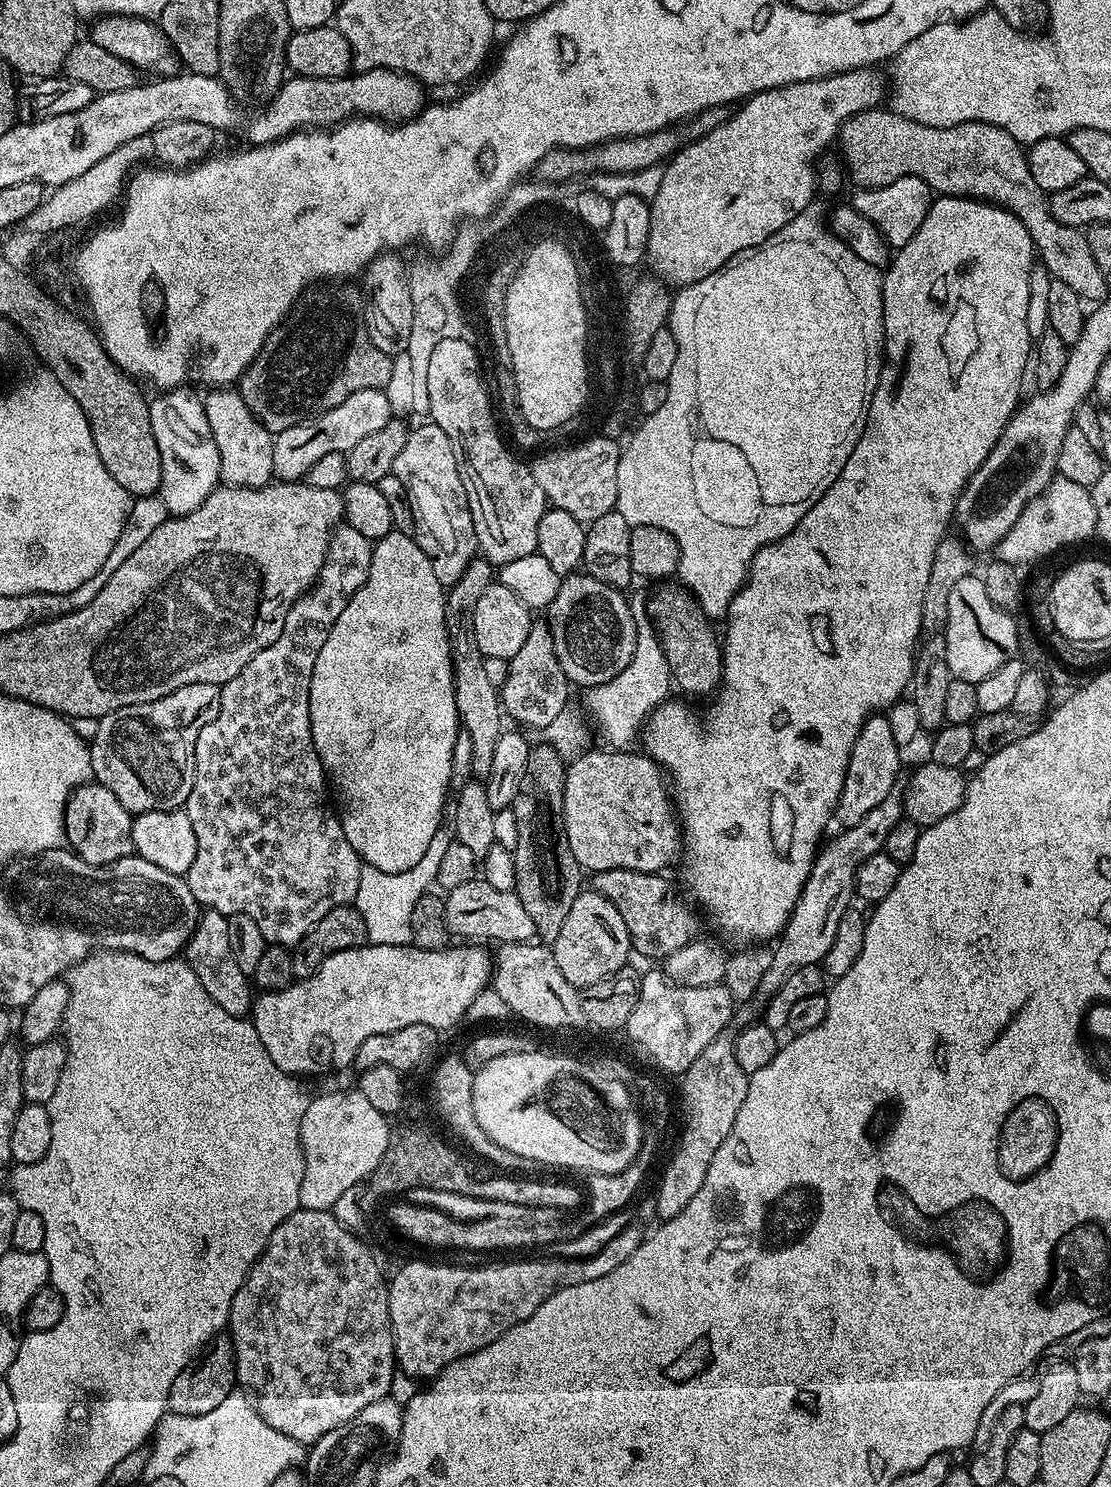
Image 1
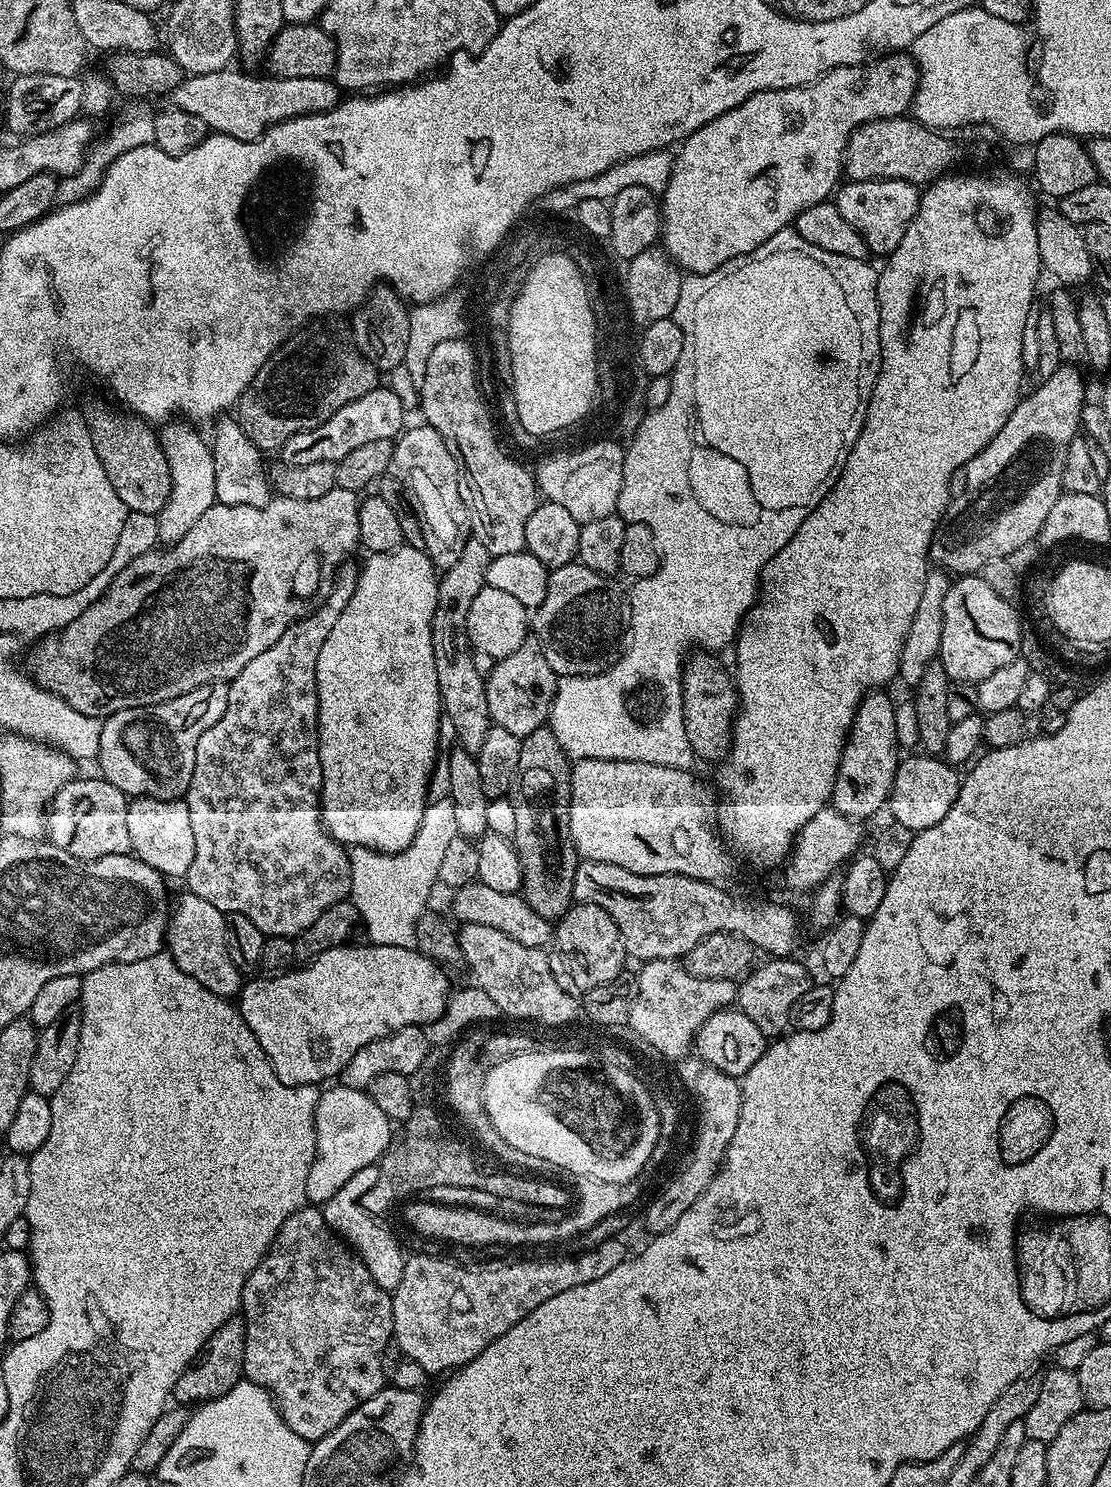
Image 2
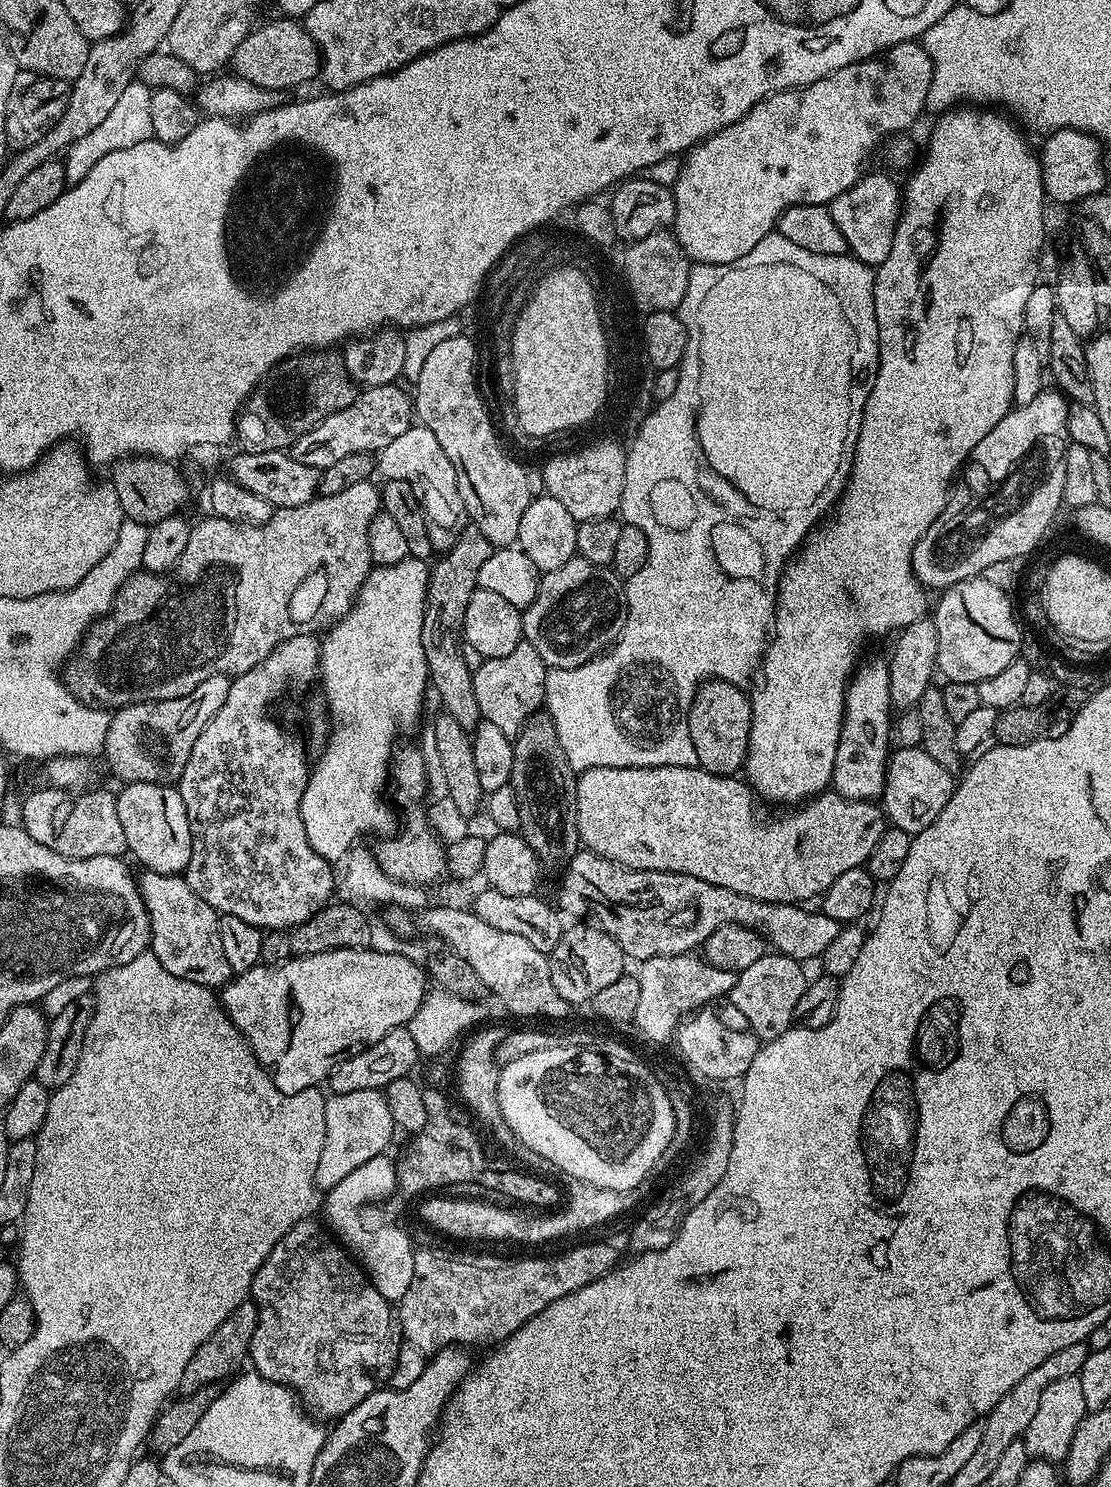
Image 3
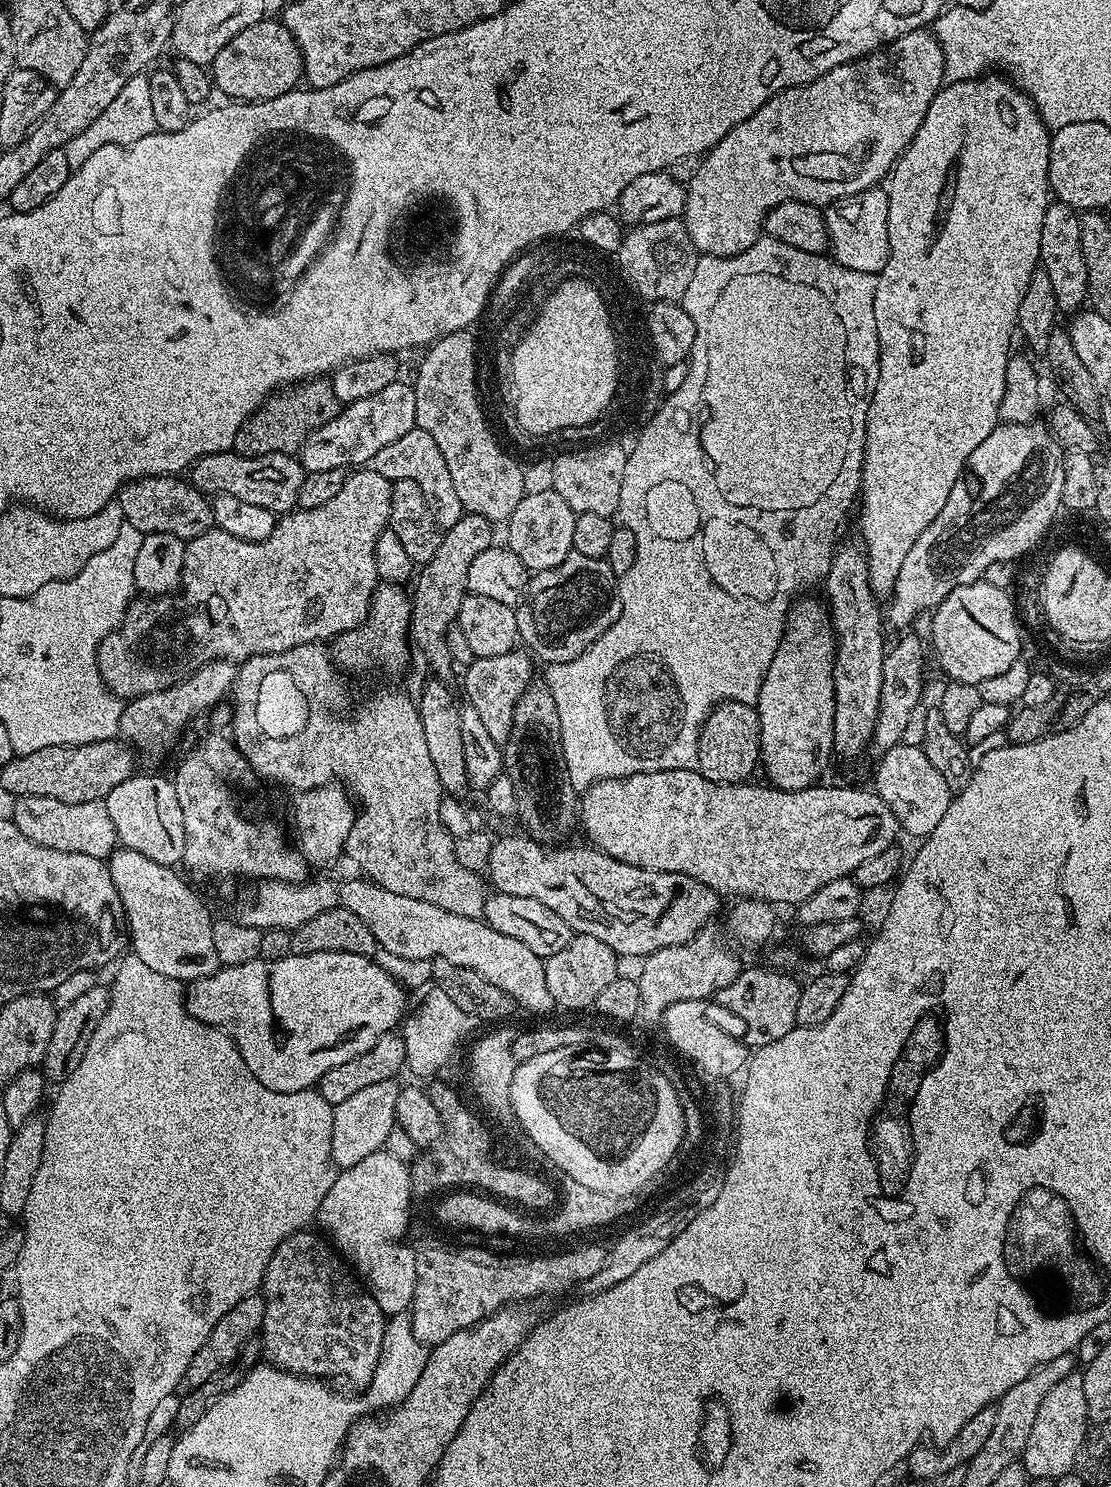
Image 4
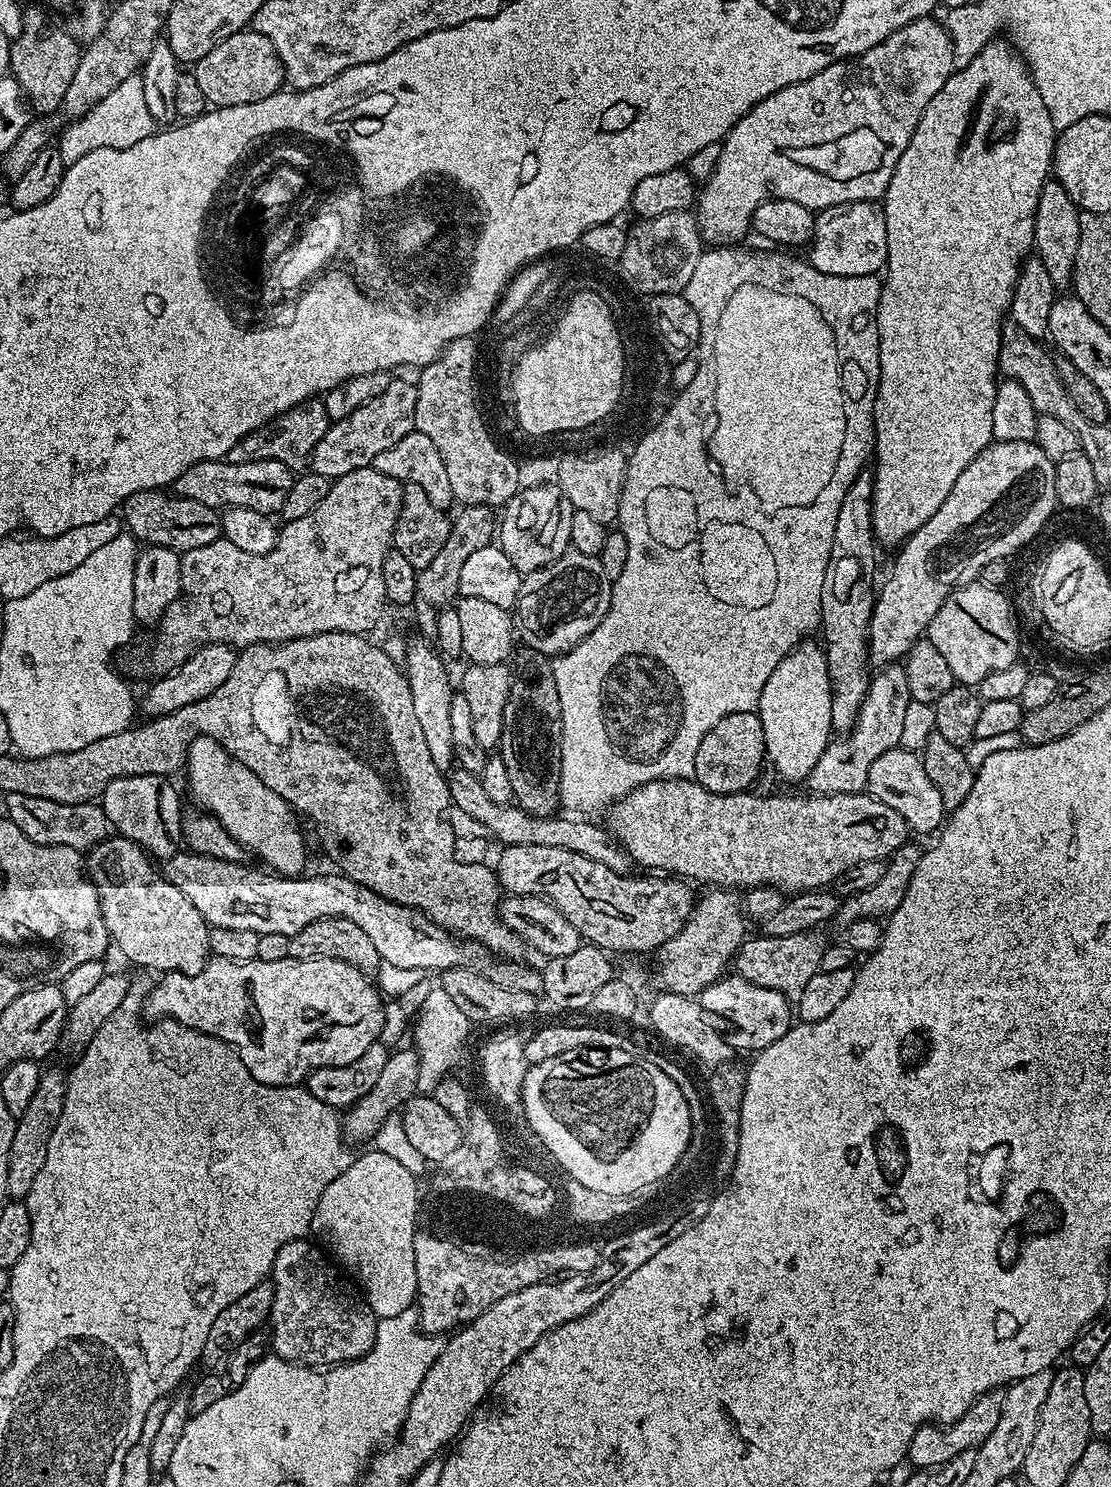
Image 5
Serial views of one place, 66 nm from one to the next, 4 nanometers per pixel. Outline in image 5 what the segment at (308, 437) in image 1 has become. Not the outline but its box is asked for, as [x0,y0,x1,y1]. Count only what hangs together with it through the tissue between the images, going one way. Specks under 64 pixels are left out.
[311,378,418,478]

